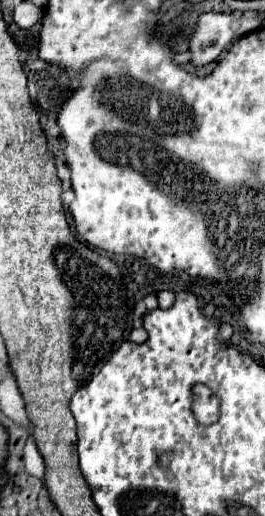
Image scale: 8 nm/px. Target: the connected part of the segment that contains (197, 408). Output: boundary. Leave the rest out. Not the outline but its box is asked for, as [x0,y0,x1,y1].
[194,384,220,424]

